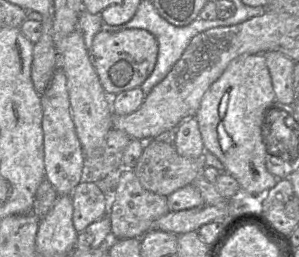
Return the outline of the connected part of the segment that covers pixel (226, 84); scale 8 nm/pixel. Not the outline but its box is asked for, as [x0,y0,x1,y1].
[195,54,279,197]

